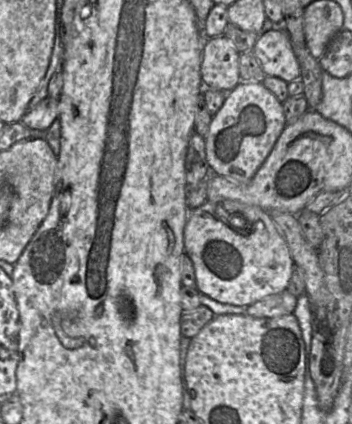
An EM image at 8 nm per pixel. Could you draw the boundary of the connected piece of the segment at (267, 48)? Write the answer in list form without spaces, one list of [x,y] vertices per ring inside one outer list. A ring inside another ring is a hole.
[[[285,30],[260,33],[253,52],[266,76],[278,77],[287,83],[301,79],[300,66]]]

